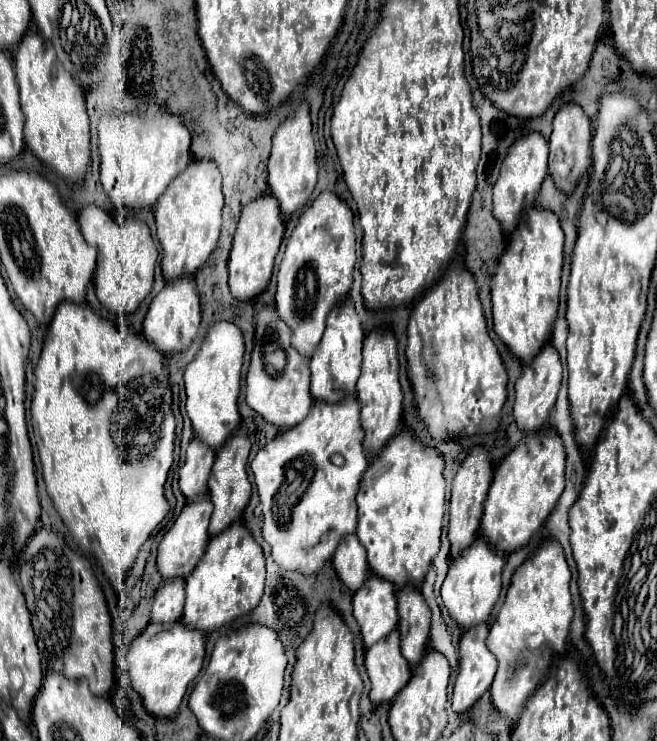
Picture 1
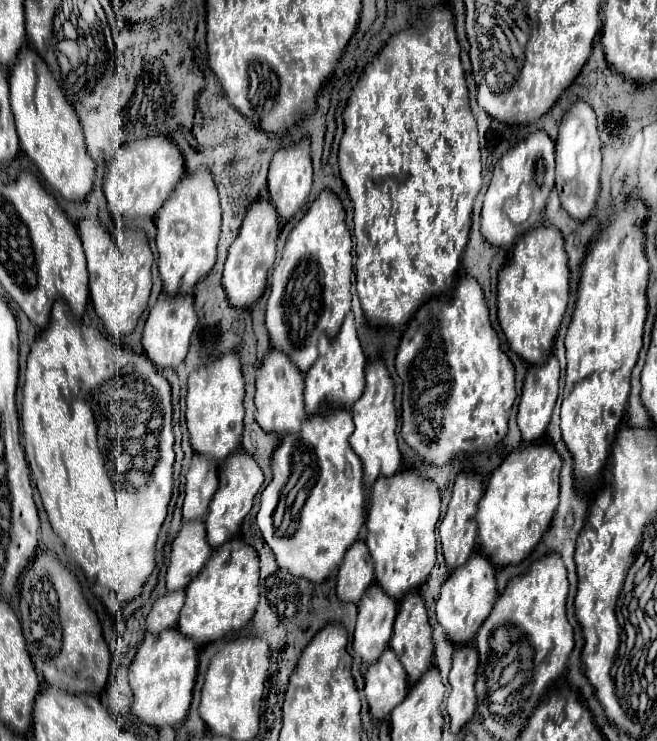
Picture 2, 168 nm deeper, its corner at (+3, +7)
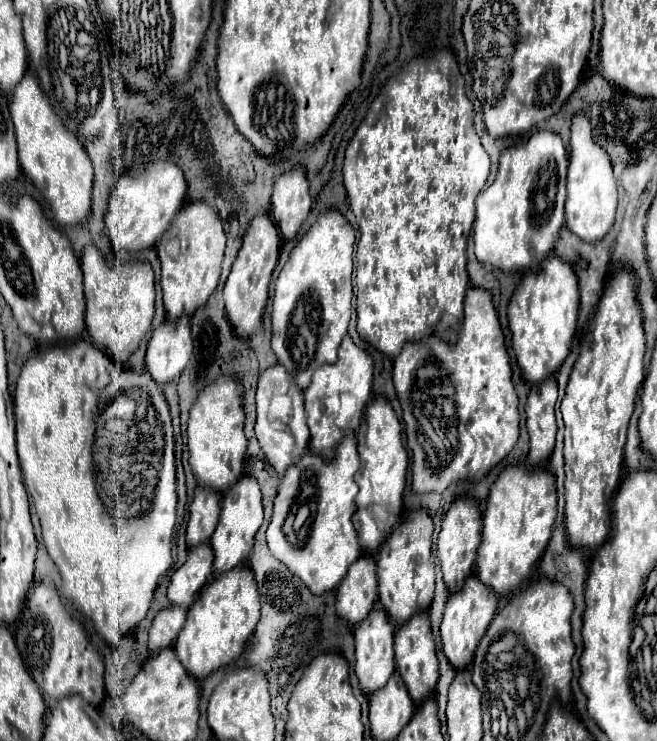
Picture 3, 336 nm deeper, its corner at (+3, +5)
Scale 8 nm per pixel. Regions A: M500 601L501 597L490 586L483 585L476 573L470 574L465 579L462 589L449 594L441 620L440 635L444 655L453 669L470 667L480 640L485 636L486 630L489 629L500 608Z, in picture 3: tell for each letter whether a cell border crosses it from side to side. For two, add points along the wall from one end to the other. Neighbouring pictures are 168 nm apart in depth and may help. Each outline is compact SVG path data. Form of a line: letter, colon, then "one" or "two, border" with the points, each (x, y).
A: one

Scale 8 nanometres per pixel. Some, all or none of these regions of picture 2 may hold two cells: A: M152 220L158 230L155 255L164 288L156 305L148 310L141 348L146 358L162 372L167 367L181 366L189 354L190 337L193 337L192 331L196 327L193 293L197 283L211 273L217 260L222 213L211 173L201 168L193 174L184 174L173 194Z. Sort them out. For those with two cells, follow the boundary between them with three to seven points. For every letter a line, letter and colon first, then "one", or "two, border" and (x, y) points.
A: two, border (163, 294), (174, 296), (188, 294), (192, 296)

